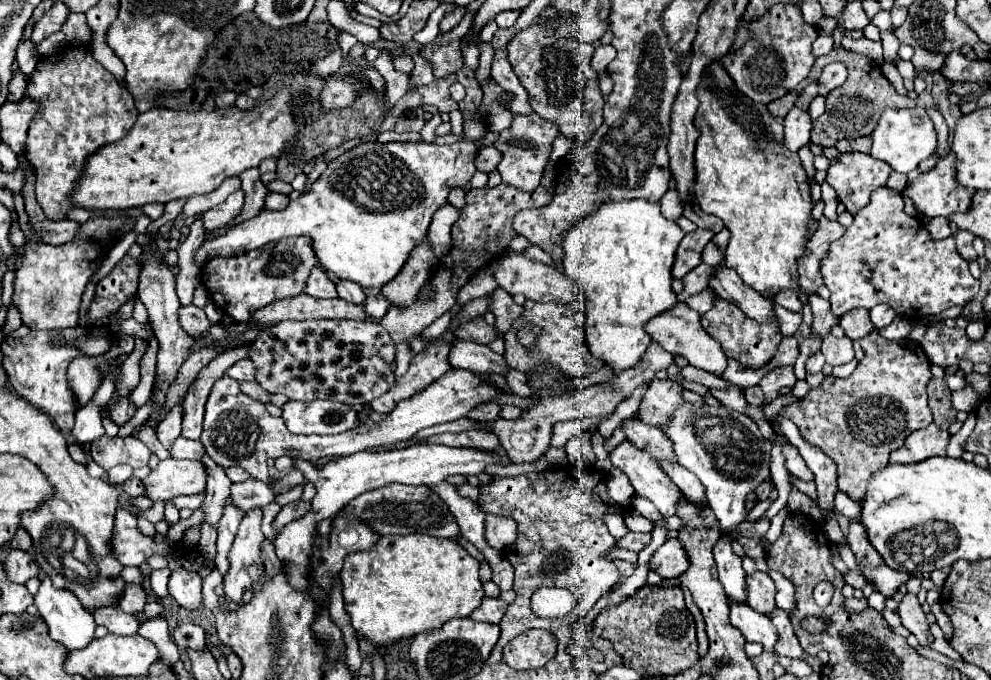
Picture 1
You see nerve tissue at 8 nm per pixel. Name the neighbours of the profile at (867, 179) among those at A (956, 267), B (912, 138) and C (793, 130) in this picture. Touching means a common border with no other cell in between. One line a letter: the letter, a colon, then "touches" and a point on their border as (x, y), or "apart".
A: touches (869, 199)
B: touches (882, 160)
C: apart

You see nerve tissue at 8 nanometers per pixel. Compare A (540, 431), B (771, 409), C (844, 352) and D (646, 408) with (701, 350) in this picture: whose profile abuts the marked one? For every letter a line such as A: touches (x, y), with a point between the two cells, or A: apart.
A: touches (663, 348)
B: apart
C: apart
D: apart

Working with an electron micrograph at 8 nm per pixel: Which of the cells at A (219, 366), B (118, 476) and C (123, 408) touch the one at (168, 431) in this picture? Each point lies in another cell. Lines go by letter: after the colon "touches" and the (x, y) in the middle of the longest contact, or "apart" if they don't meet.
A: touches (182, 417)
B: apart
C: apart

